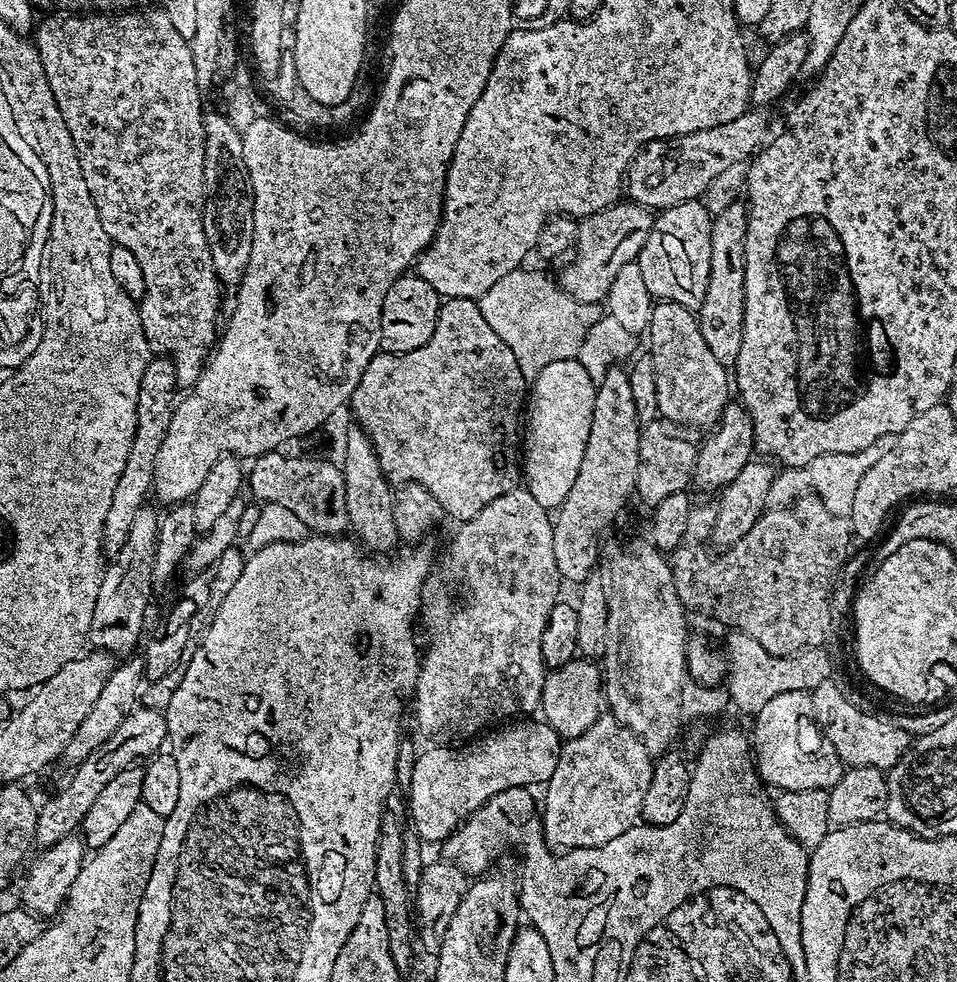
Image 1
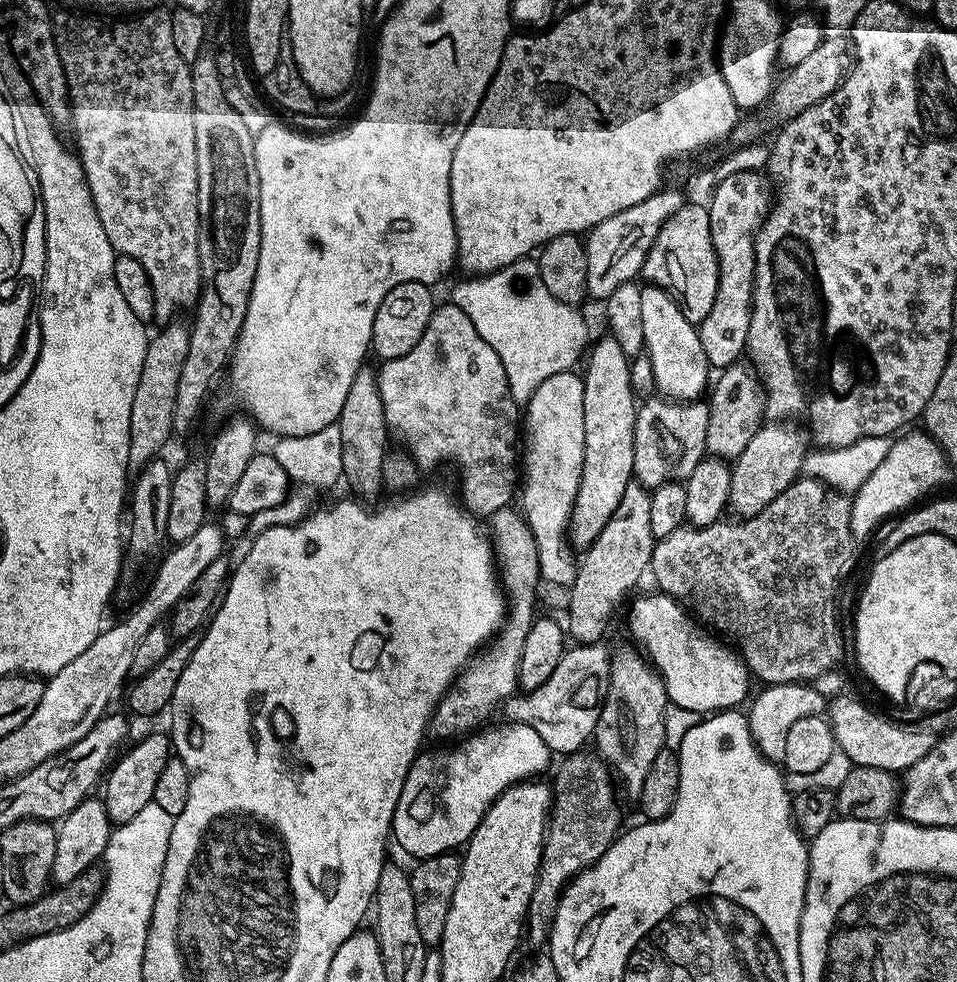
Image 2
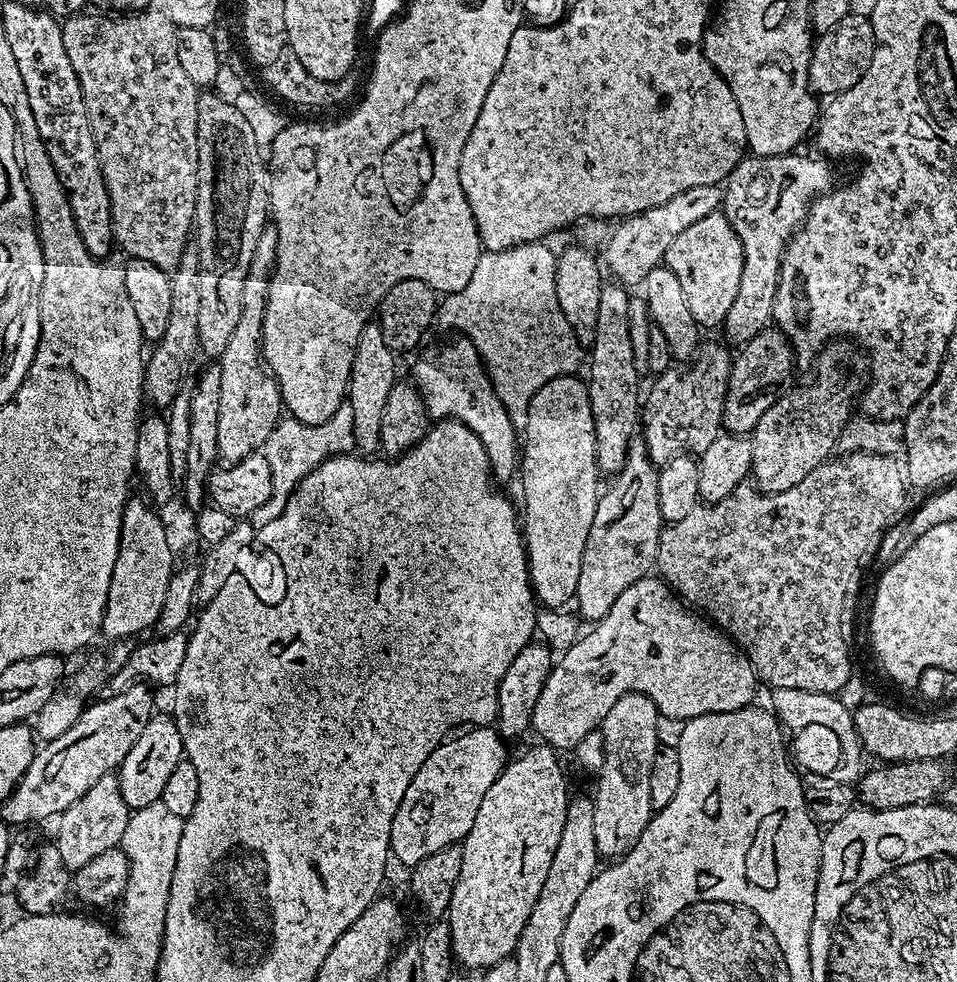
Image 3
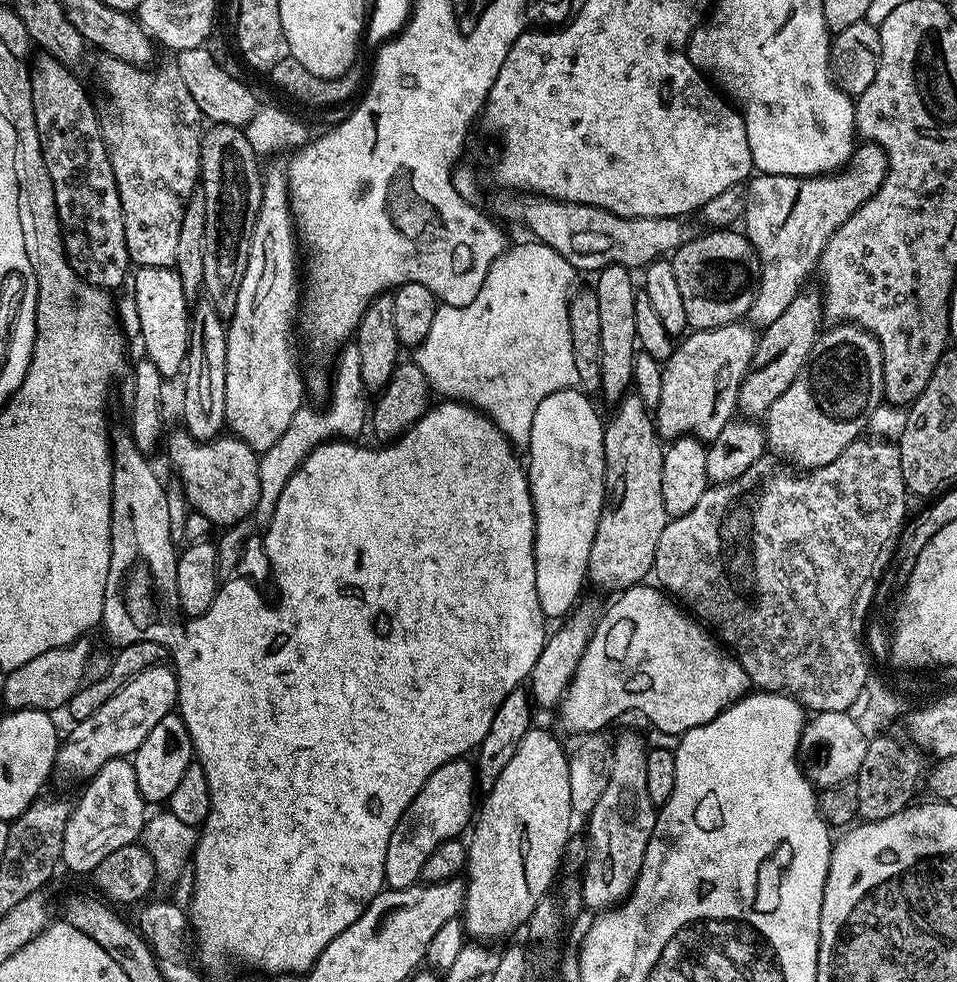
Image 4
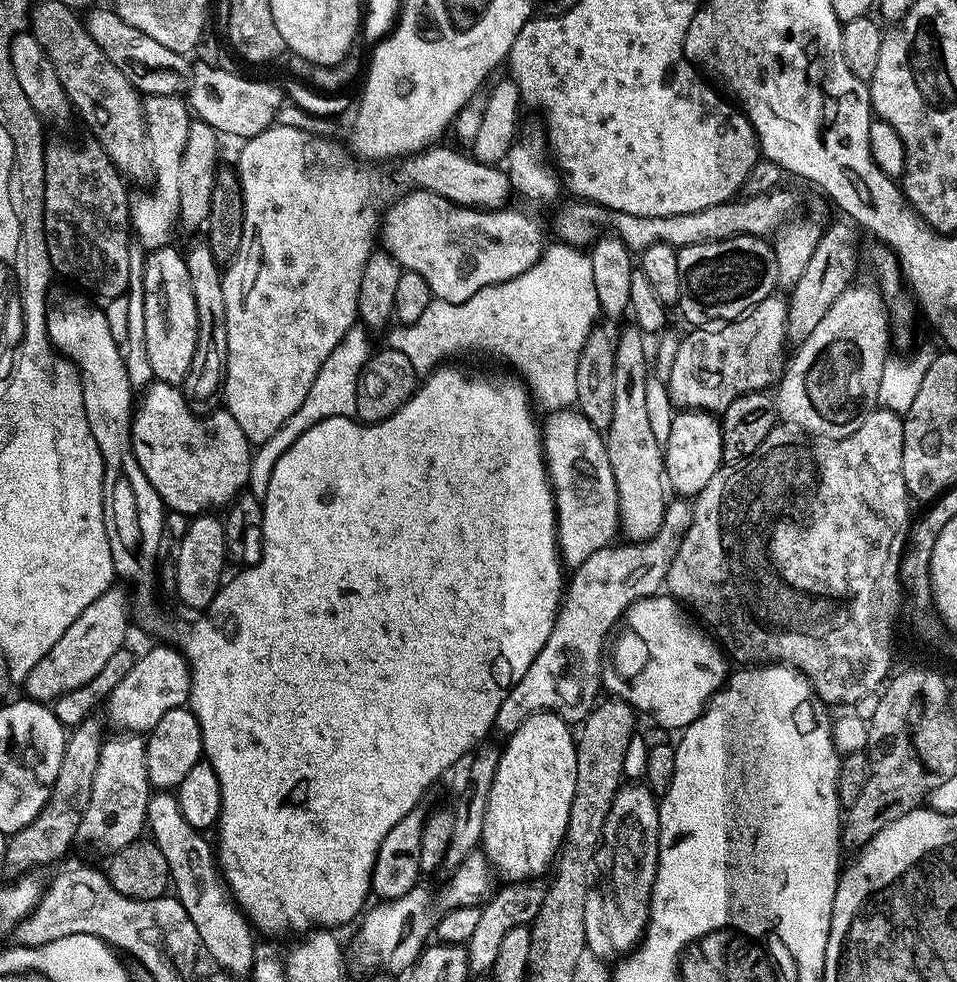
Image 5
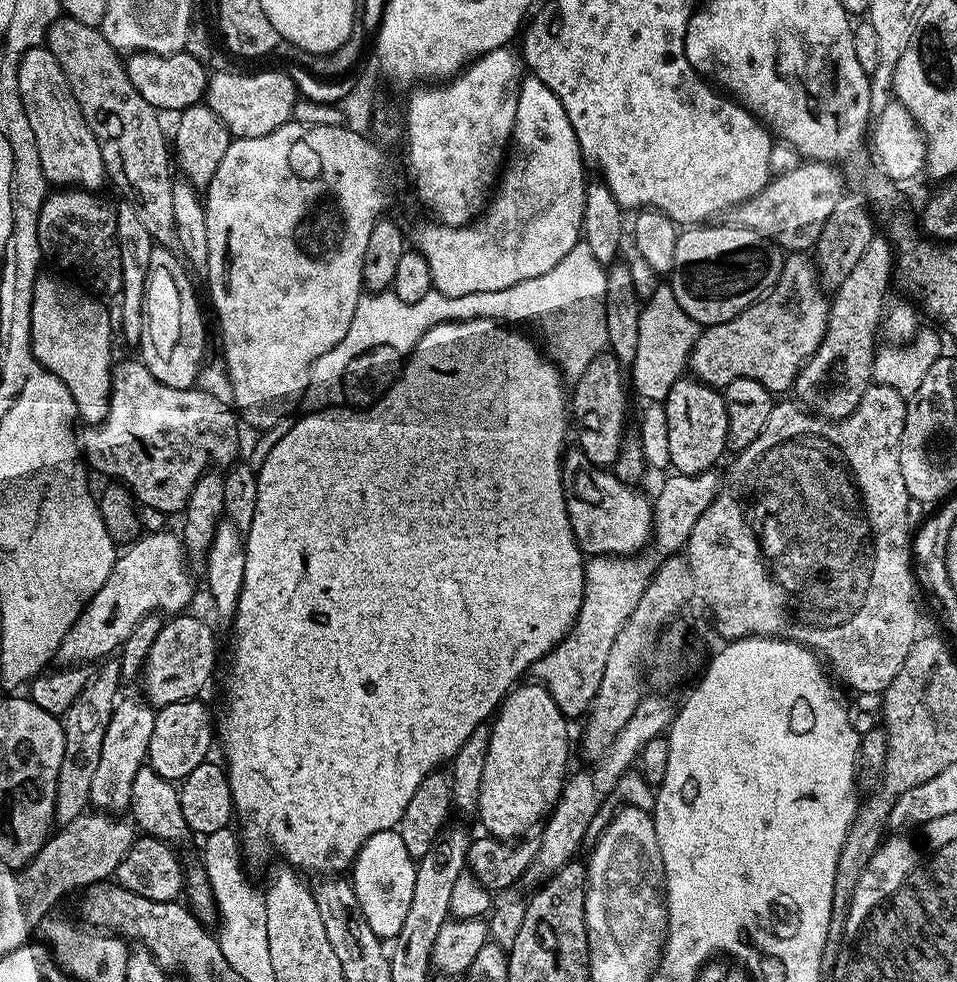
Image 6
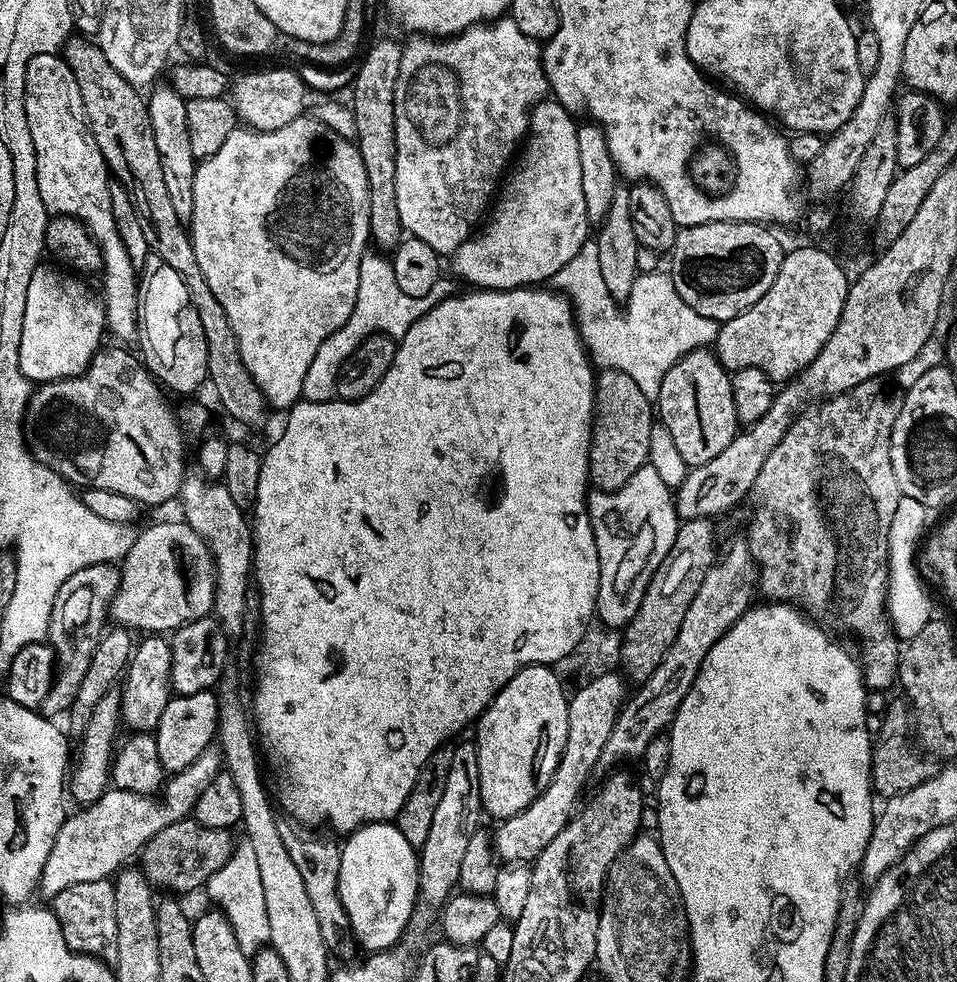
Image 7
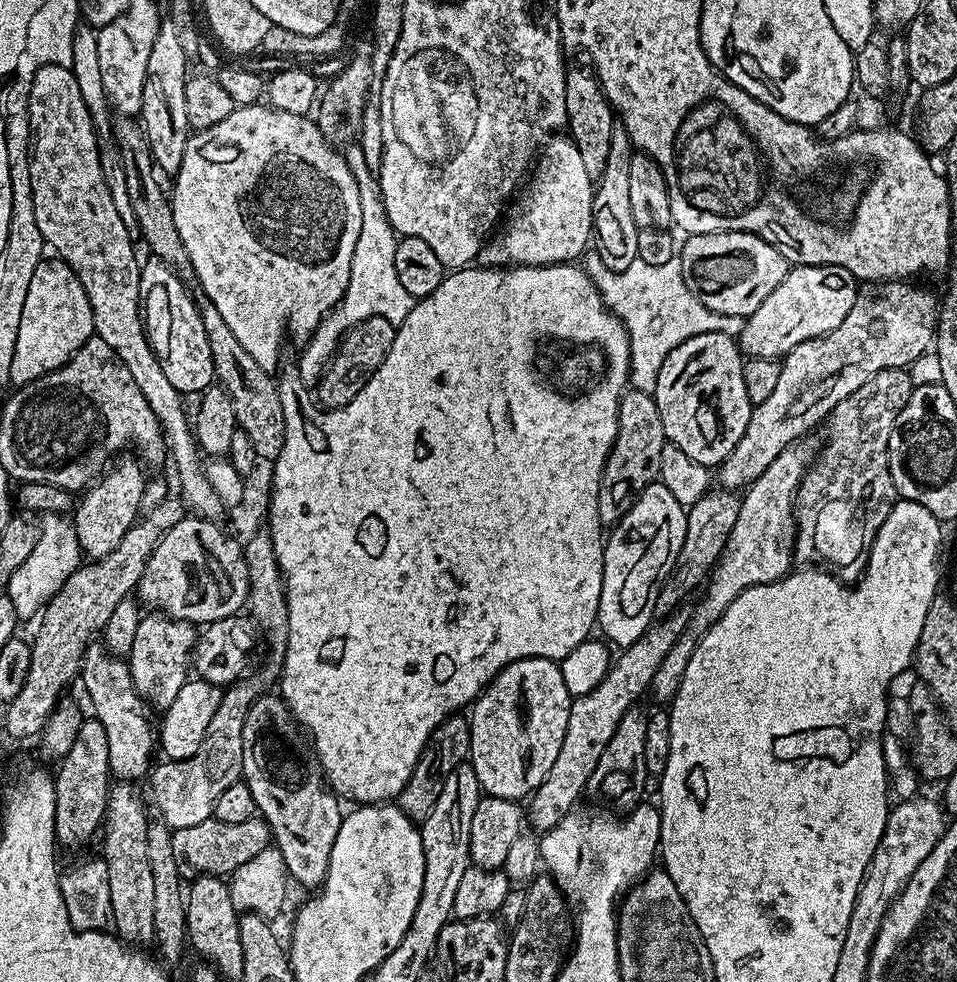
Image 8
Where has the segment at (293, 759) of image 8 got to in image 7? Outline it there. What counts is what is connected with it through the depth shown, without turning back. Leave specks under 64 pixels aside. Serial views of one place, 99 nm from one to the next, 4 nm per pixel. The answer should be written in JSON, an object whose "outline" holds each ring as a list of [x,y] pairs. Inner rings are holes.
{"outline":[[[284,818],[279,821],[282,842],[286,842],[286,851],[290,853],[294,867],[299,871],[302,883],[306,886],[306,894],[310,902],[314,905],[314,914],[318,917],[318,926],[322,926],[322,938],[328,943],[329,949],[341,952],[348,956],[354,948],[354,937],[350,918],[346,914],[346,906],[342,906],[340,897],[340,883],[338,874],[340,873],[340,849],[339,843],[335,844],[331,840],[333,837],[319,836],[319,831],[309,830],[291,819]]]}

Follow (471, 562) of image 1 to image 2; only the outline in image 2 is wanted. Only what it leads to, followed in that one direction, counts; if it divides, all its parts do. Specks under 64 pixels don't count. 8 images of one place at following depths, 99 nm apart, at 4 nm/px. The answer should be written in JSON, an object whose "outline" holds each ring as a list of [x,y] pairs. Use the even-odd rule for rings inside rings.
{"outline":[[[512,506],[503,508],[490,518],[492,524],[490,543],[494,553],[494,564],[498,569],[498,583],[506,597],[506,619],[498,635],[487,645],[488,652],[481,651],[472,657],[467,667],[452,681],[451,688],[445,692],[436,709],[432,711],[431,735],[441,736],[444,739],[441,741],[444,742],[479,729],[485,723],[483,720],[491,714],[495,704],[496,707],[503,705],[504,701],[517,695],[518,692],[522,644],[526,642],[526,634],[530,634],[532,621],[538,616],[536,590],[542,581],[534,534],[527,520],[514,509]]]}

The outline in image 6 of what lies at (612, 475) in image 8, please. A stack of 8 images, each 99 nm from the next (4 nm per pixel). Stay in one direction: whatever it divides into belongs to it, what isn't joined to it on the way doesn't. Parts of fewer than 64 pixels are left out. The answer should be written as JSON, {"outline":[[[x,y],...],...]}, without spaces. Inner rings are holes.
{"outline":[[[605,350],[594,358],[594,362],[590,362],[590,366],[586,366],[586,370],[581,374],[580,379],[575,381],[573,388],[576,389],[571,389],[570,392],[570,412],[574,417],[574,440],[576,436],[577,442],[580,443],[577,444],[579,451],[586,454],[589,465],[607,469],[609,466],[615,465],[616,459],[620,457],[620,449],[626,443],[624,427],[628,424],[628,392],[630,396],[630,388],[626,383],[625,369],[611,351]]]}

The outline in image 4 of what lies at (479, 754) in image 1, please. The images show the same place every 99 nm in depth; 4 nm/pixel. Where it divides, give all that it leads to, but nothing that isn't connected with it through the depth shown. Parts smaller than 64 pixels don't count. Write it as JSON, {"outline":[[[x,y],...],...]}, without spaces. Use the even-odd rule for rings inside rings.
{"outline":[[[457,758],[455,760],[447,760],[442,766],[438,766],[438,770],[434,770],[434,774],[430,774],[430,778],[426,778],[426,782],[418,790],[418,794],[414,798],[414,802],[410,802],[410,806],[402,814],[400,821],[394,826],[394,834],[390,834],[390,842],[386,846],[386,866],[384,867],[384,882],[388,888],[408,888],[410,885],[417,883],[420,880],[420,871],[426,862],[426,858],[430,853],[440,845],[442,840],[451,840],[461,835],[460,831],[464,827],[469,827],[470,821],[474,816],[474,804],[472,808],[472,791],[477,791],[476,773],[471,763],[467,764],[467,759]]]}

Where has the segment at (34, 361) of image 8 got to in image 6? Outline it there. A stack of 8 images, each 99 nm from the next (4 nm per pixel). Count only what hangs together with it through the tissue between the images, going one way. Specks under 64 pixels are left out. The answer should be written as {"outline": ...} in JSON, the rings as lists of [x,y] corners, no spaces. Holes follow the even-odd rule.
{"outline":[[[41,274],[34,282],[34,294],[30,306],[30,330],[32,331],[32,353],[34,358],[50,374],[54,374],[70,390],[76,403],[76,415],[85,425],[95,426],[108,413],[108,399],[112,393],[112,332],[114,336],[114,316],[99,304],[95,295],[67,279],[55,280]]]}

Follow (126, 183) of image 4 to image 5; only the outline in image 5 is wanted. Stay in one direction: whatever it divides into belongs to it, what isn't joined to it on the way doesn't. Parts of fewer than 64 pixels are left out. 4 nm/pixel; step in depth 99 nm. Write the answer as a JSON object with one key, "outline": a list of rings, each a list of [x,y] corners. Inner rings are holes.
{"outline":[[[179,95],[151,96],[143,101],[144,121],[148,124],[148,142],[152,157],[151,175],[156,176],[152,192],[140,196],[130,204],[130,228],[135,243],[145,250],[169,247],[172,231],[177,231],[180,211],[178,210],[178,185],[182,150],[186,150],[186,130],[190,123],[190,108]]]}

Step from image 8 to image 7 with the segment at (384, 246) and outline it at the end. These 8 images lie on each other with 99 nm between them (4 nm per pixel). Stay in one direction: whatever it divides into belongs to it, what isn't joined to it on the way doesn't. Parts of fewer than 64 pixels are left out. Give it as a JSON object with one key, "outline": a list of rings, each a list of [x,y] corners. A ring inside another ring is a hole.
{"outline":[[[365,254],[360,259],[360,273],[358,274],[358,298],[354,302],[354,310],[350,318],[334,334],[330,334],[318,346],[318,354],[314,354],[314,362],[310,362],[310,370],[306,370],[306,378],[302,378],[302,397],[310,402],[319,404],[329,403],[336,396],[336,378],[340,369],[354,354],[354,350],[368,336],[381,335],[399,338],[418,322],[428,311],[430,304],[427,299],[419,300],[410,294],[405,294],[394,278],[392,261],[387,255]]]}

